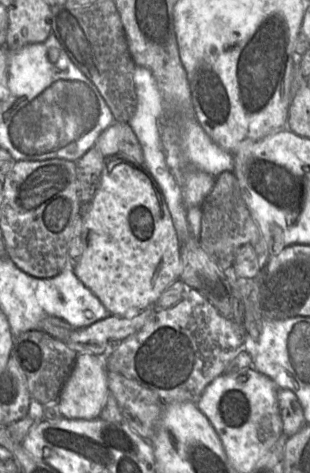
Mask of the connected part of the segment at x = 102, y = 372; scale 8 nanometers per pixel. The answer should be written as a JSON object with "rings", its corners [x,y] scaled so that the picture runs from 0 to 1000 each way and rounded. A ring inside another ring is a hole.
{"rings":[[[248,751],[184,846],[203,884],[300,888],[319,882],[352,829],[345,789],[323,753]]]}

